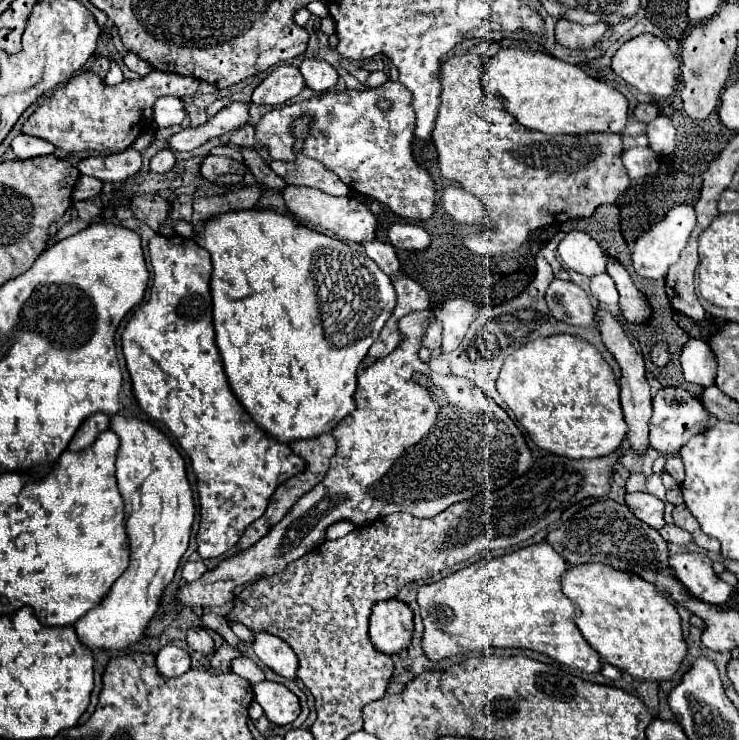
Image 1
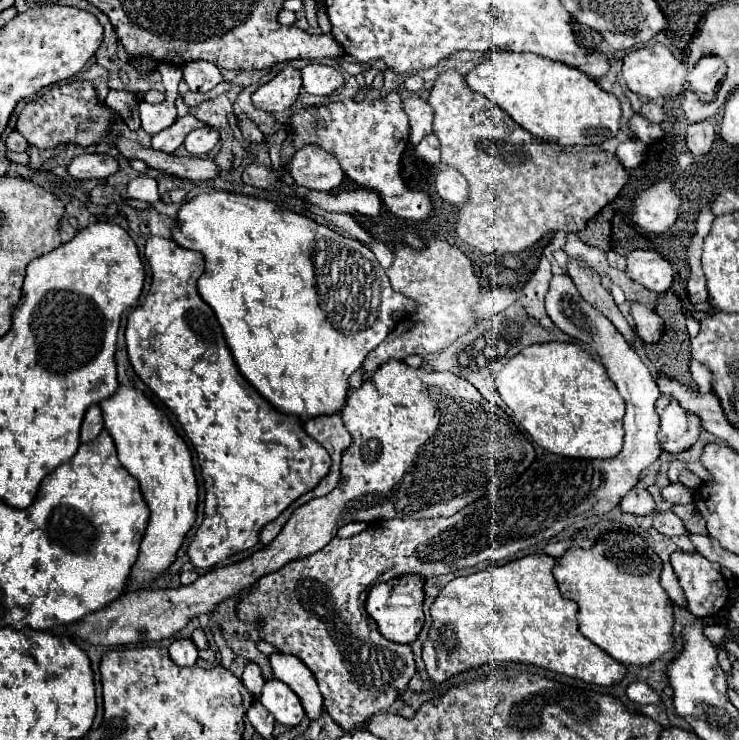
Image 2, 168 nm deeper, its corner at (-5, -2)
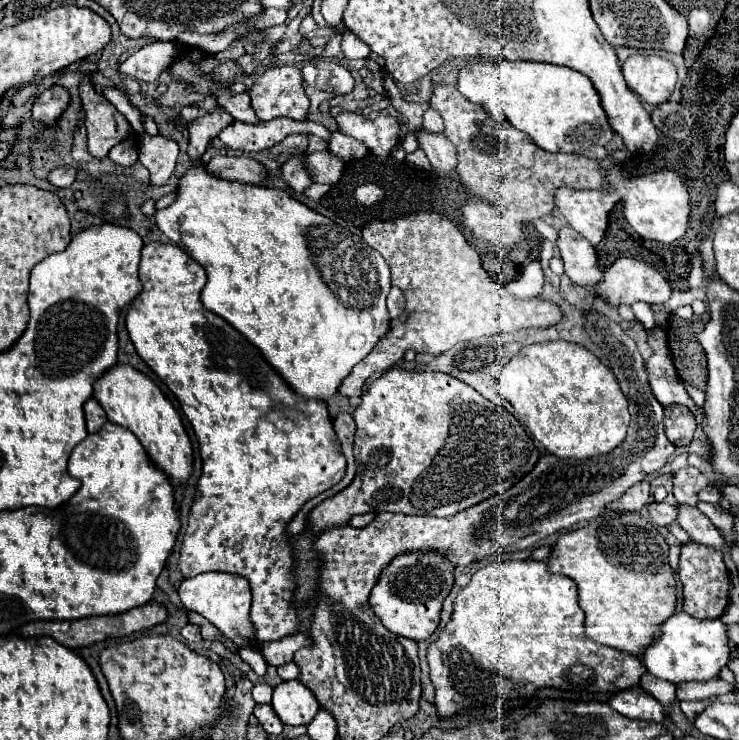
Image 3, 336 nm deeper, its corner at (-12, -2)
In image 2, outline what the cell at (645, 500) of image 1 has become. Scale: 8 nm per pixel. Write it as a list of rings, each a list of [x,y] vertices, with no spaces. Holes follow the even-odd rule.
[[[631,489],[619,503],[619,507],[625,513],[635,513],[635,515],[651,515],[655,511],[655,501],[649,495],[647,489]]]

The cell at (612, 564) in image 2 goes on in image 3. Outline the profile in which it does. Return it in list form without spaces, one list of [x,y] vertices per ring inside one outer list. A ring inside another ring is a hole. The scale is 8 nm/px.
[[[608,509],[590,521],[590,525],[562,535],[546,563],[552,573],[566,575],[578,585],[580,607],[586,613],[586,637],[600,645],[640,655],[646,645],[660,637],[660,625],[676,611],[676,579],[668,565],[668,545],[658,527],[646,515],[642,515],[642,511],[630,513]]]

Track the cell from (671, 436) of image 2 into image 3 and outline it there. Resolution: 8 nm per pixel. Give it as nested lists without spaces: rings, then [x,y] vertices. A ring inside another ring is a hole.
[[[670,405],[664,409],[664,427],[666,427],[666,437],[676,447],[686,447],[690,445],[698,425],[696,425],[694,413],[688,407]]]

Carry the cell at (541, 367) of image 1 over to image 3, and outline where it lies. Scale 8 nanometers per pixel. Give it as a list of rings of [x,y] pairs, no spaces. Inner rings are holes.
[[[548,341],[524,347],[498,377],[498,393],[514,407],[514,417],[560,459],[590,459],[614,451],[630,425],[628,401],[614,373],[586,347]]]

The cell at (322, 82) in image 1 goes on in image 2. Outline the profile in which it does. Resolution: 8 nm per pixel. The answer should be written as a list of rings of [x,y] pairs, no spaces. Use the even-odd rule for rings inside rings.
[[[311,63],[303,67],[301,75],[303,75],[303,89],[311,95],[325,97],[343,85],[343,75],[337,69],[321,63]]]

